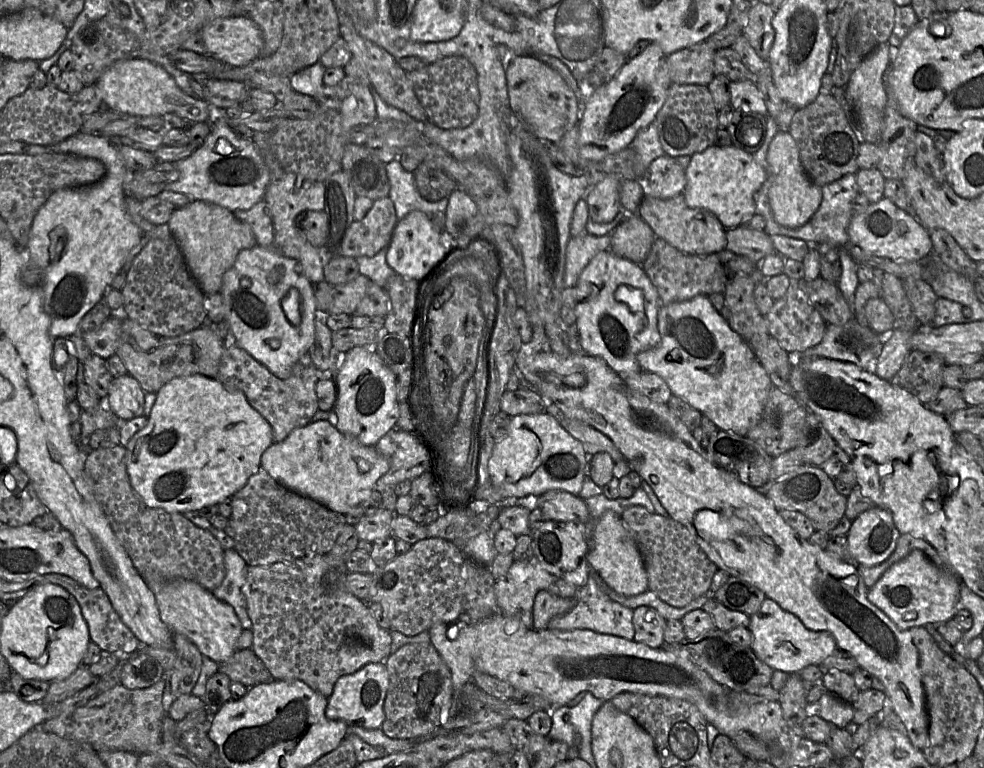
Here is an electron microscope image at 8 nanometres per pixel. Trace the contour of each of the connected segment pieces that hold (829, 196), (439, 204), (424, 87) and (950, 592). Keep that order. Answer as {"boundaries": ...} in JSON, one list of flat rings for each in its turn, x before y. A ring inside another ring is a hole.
{"boundaries":[[[848,174,832,183,823,187,821,204,816,213,803,226,797,228,789,228,782,226,774,219,769,201,770,177,767,178,762,188,757,193,756,214,762,215,766,220,764,231,772,235,785,235,792,238,804,240,805,242,817,242,828,244,835,248,847,247,850,245,848,228,852,217,854,216,852,204,860,194,860,189,857,184,856,174]],[[398,159,386,164,386,173,390,184,388,197,394,204,398,220,412,211,422,211,428,215,446,211,449,196,437,201,424,199,416,187,414,174,404,170]],[[445,57,422,69,408,71,406,76,429,122,442,129,457,129,469,127,477,118,480,102,477,72,467,58]],[[913,550,893,564,867,591,868,600,901,630,953,619,960,596,960,579,936,566,922,551]]]}

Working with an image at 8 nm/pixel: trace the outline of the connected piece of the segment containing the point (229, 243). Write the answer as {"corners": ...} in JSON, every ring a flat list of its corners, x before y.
{"corners":[[201,200,176,208,167,224,191,276,205,294,219,292,222,277,232,267,239,252,258,245,251,227,237,220,234,212]]}

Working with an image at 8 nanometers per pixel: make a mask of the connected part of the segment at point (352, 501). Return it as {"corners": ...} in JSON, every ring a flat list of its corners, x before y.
{"corners":[[324,420,310,422,303,427,294,429,284,440,273,442,261,456,261,467,285,488,317,501,331,511,345,515,370,497,376,482,389,470,390,465,375,446,361,444,342,434,328,420]]}

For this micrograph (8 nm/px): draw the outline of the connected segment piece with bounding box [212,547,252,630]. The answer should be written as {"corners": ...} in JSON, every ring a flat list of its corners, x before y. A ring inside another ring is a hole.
{"corners":[[234,547,225,551,224,562,226,567,225,578,221,585,212,591,212,594,220,601,233,607,244,630,252,630,252,622,247,610,247,600,243,592,249,565]]}

